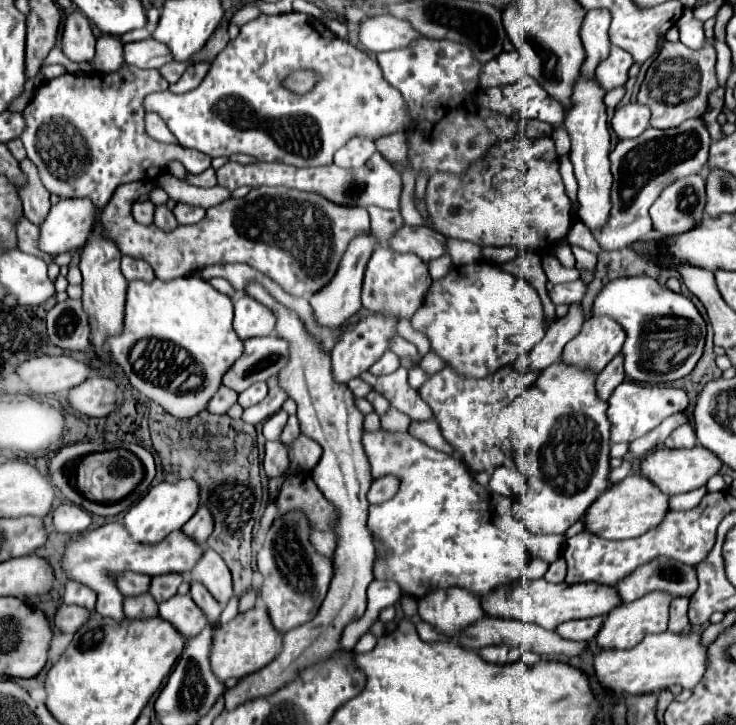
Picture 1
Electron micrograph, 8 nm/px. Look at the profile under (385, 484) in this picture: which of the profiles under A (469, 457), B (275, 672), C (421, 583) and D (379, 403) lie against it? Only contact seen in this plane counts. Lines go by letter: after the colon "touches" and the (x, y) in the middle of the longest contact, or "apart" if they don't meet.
A: apart
B: touches (367, 491)
C: touches (396, 490)
D: apart

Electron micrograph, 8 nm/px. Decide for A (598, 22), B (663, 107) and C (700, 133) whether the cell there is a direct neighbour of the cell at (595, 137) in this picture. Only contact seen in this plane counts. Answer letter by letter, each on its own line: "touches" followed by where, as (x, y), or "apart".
A: touches (586, 76)
B: apart
C: touches (611, 194)

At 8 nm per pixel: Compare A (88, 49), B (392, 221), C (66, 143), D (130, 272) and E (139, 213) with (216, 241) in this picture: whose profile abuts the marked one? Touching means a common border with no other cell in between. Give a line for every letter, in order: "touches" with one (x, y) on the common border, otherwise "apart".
A: apart
B: touches (369, 219)
C: touches (120, 185)
D: touches (143, 260)
E: touches (134, 217)

